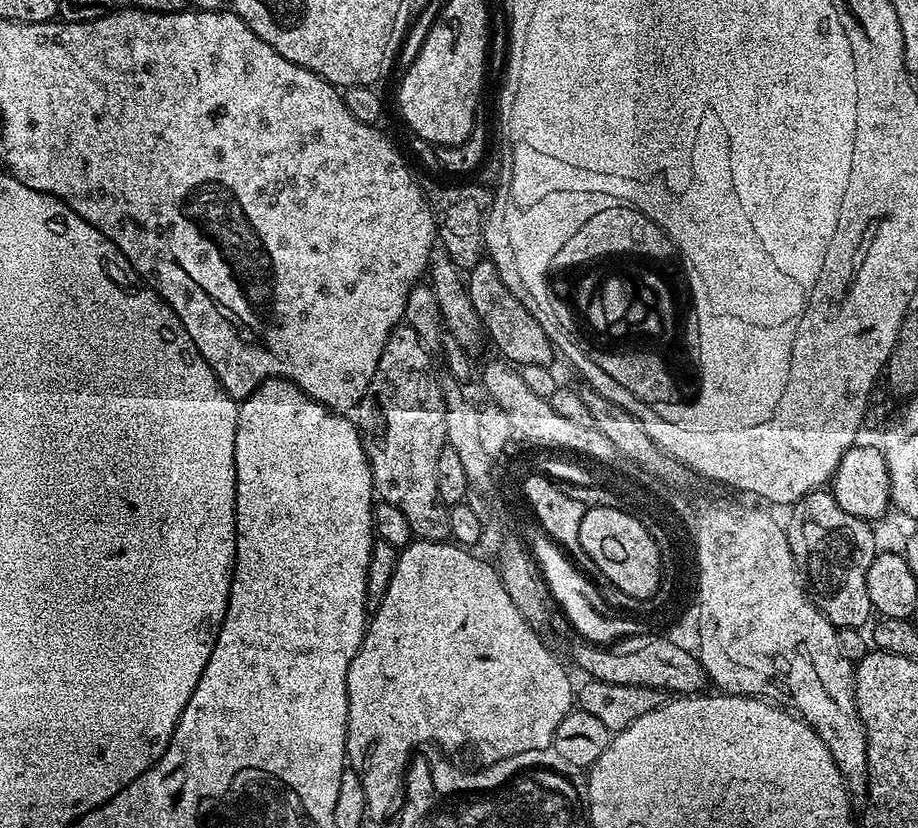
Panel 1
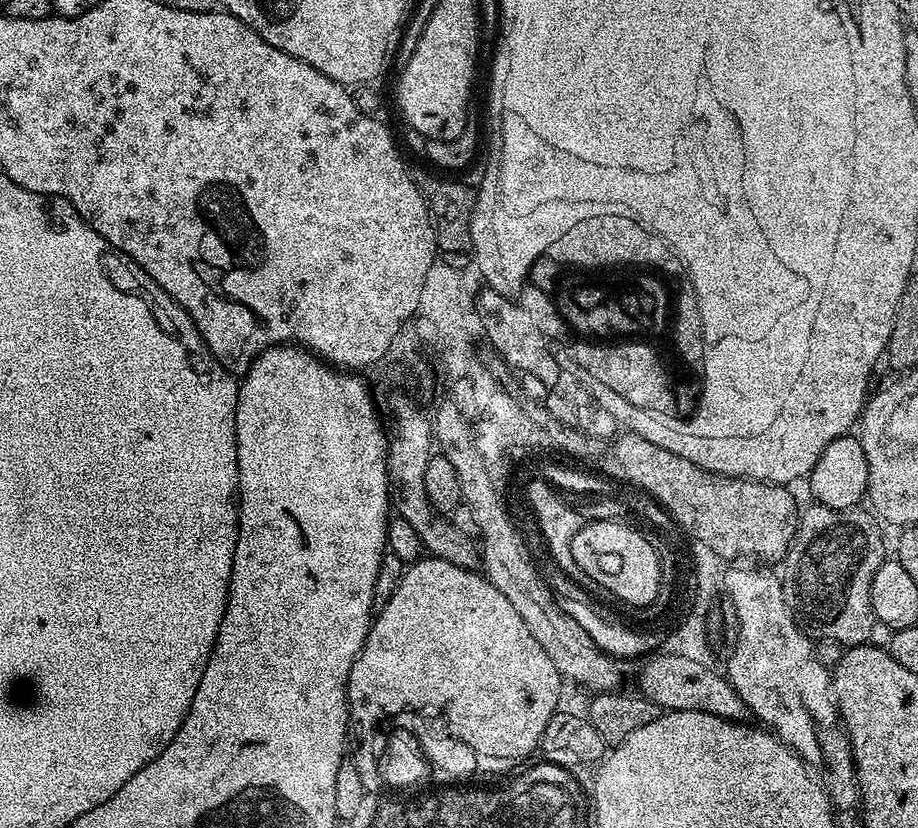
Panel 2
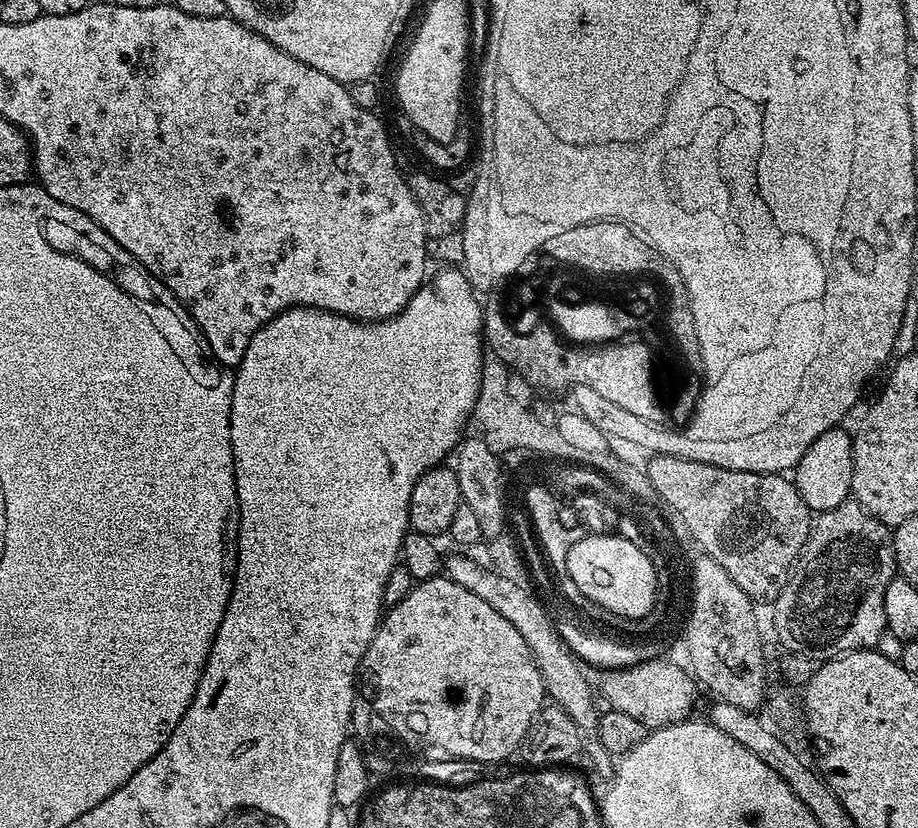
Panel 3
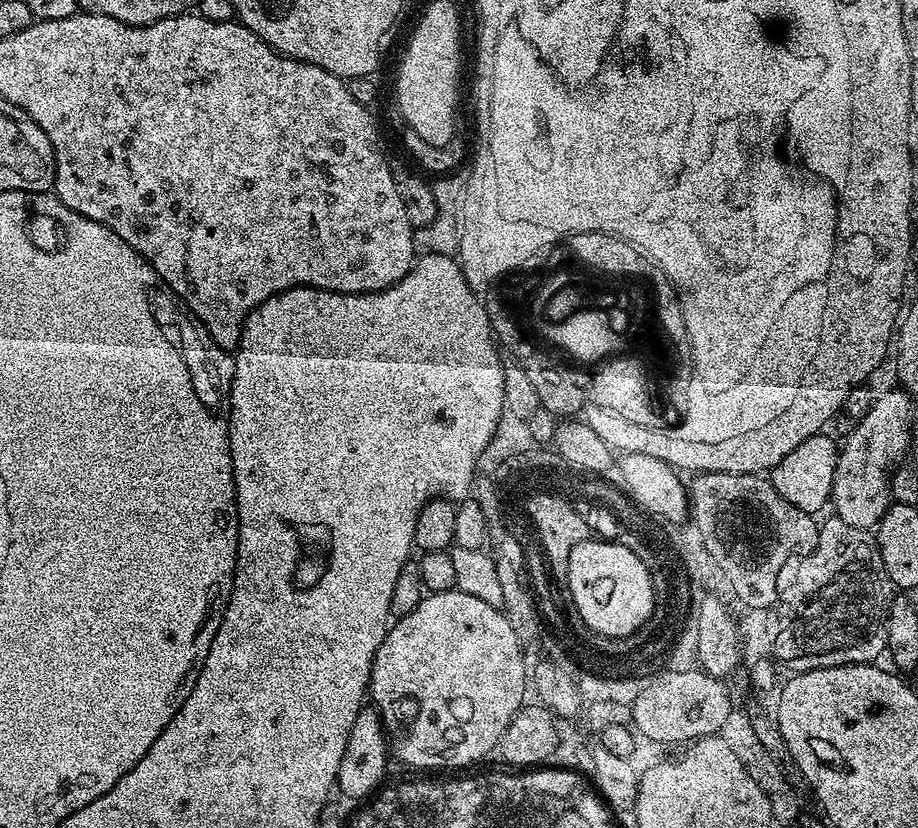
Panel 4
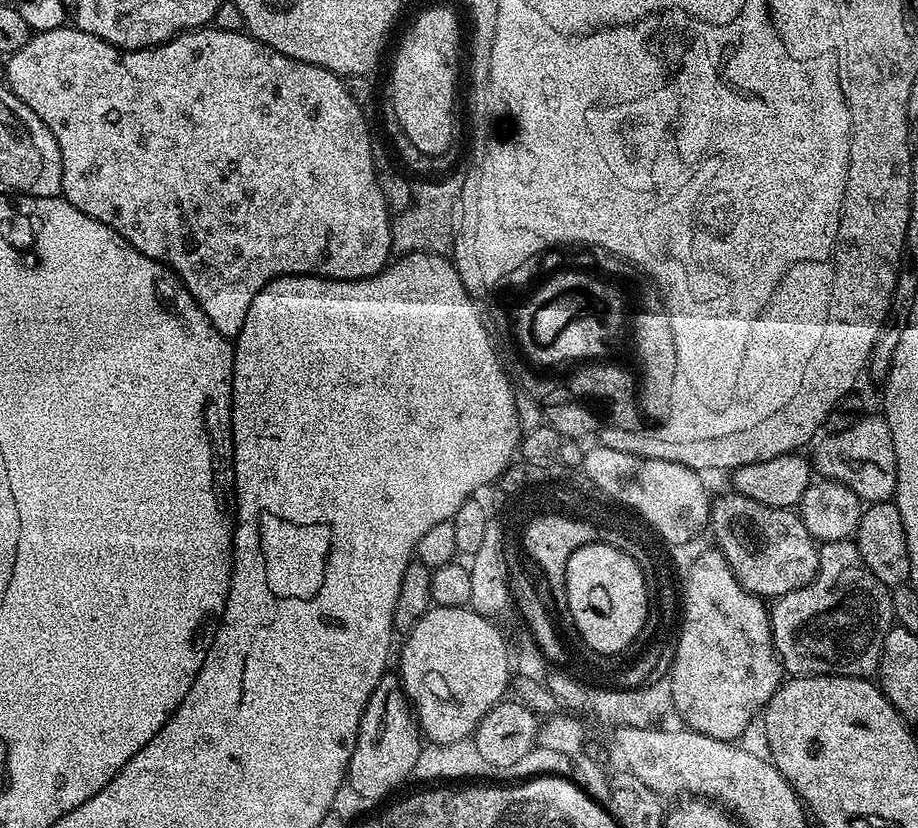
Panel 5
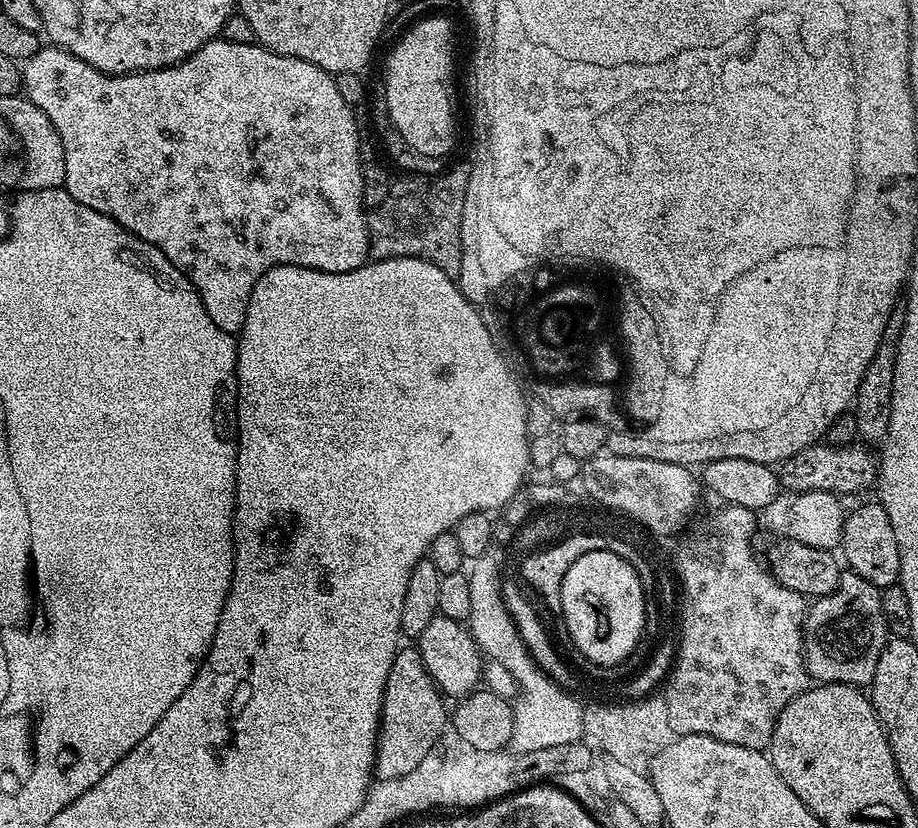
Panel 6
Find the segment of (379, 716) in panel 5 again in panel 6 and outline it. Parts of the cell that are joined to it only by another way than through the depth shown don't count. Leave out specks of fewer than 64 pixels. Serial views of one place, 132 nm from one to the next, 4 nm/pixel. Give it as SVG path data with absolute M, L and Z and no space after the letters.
M401 647L394 658L394 666L390 666L390 674L386 674L386 690L382 698L374 765L375 775L380 780L410 774L410 770L434 750L450 724L450 708L444 703L445 697L422 662L419 647Z

